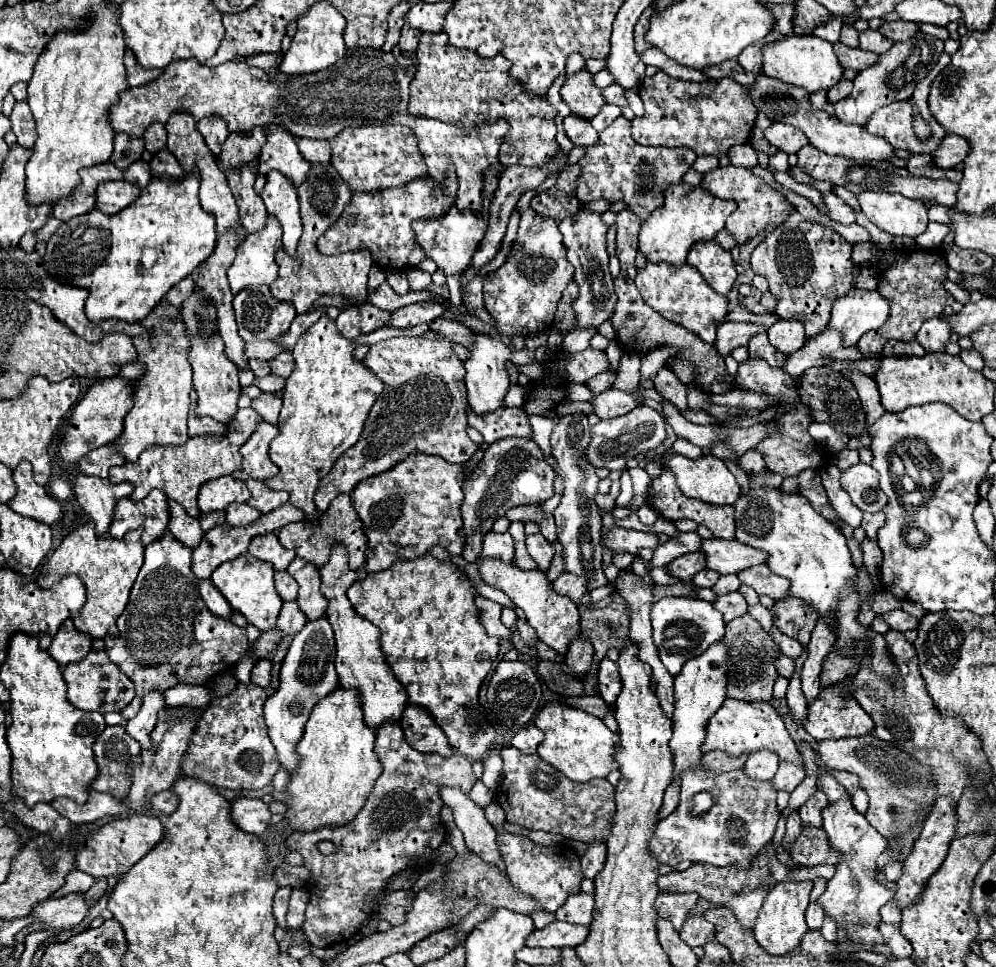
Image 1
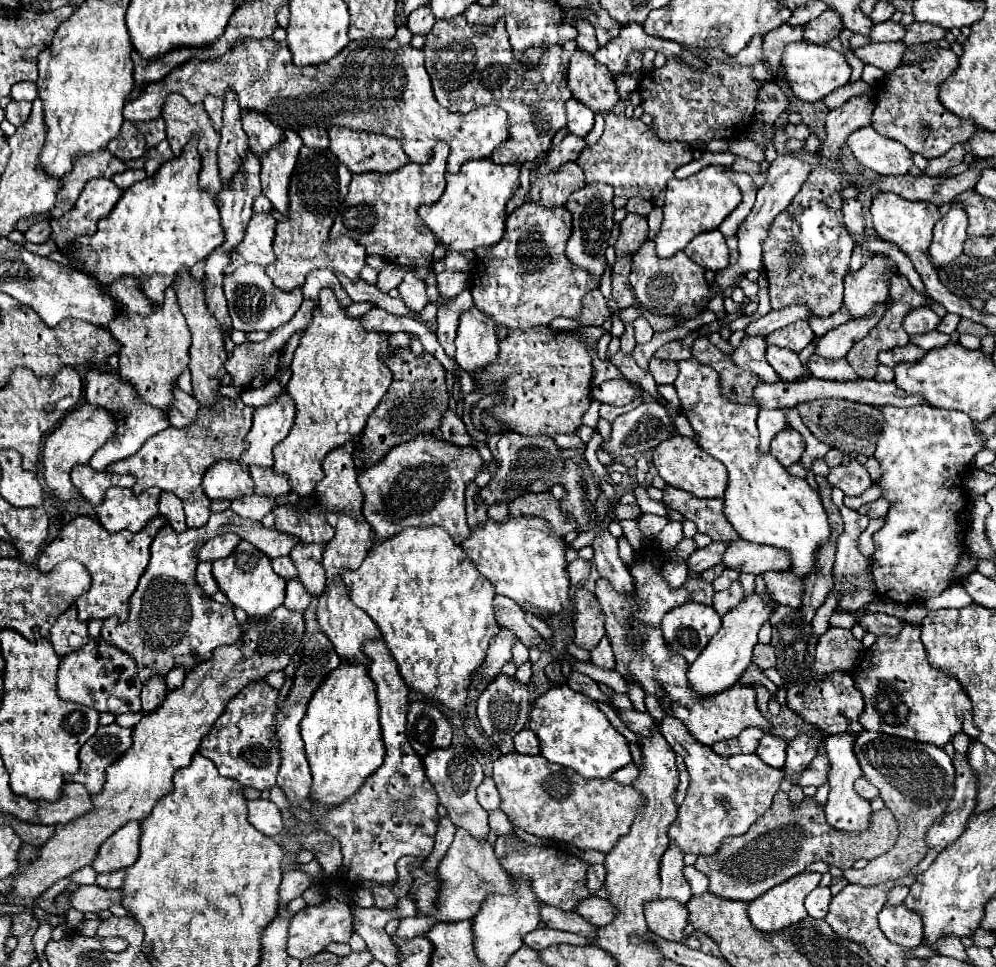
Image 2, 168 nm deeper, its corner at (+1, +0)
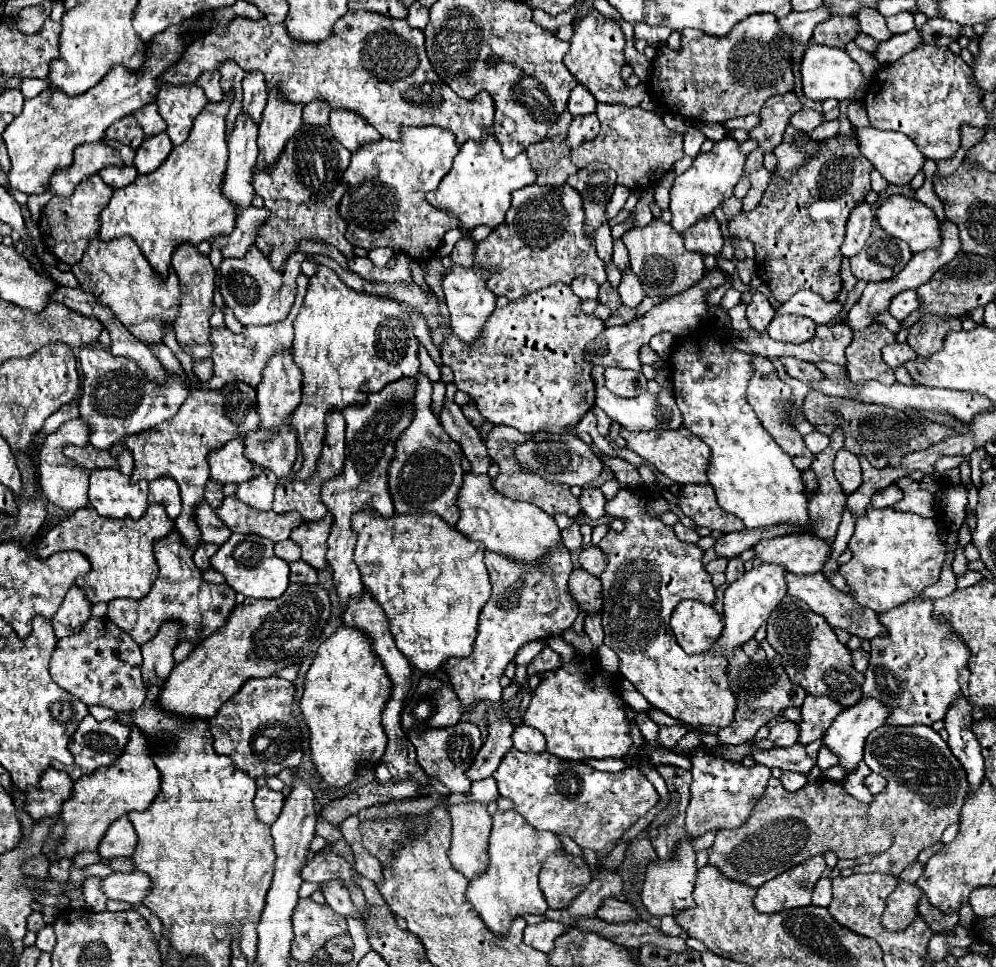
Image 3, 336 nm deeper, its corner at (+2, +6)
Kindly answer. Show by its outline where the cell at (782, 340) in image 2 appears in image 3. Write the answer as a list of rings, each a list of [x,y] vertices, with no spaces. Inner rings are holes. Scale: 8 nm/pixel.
[[[775,313],[771,323],[767,325],[769,337],[785,343],[803,343],[815,335],[815,323],[801,315],[781,315]]]

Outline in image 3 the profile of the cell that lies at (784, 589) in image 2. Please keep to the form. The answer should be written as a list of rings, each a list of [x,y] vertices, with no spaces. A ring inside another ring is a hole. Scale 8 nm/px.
[[[789,573],[787,575],[787,593],[791,597],[797,597],[797,599],[803,599],[813,613],[825,617],[825,621],[835,629],[835,627],[841,627],[841,629],[847,629],[851,635],[859,637],[859,639],[873,639],[877,635],[883,635],[887,633],[887,629],[883,629],[883,625],[879,623],[879,615],[867,607],[861,607],[851,595],[835,589],[823,573],[813,573],[813,575],[795,575],[795,573]]]

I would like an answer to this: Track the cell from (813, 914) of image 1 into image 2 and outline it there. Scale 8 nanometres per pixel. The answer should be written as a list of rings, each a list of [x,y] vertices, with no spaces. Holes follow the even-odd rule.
[[[816,887],[806,897],[806,911],[814,919],[822,919],[828,913],[828,903],[830,903],[830,889],[828,887]]]

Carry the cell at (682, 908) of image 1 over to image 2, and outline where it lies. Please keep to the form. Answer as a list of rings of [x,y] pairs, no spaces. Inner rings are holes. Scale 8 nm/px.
[[[674,845],[666,849],[660,865],[660,877],[662,877],[662,889],[660,889],[660,899],[674,899],[680,905],[686,905],[688,899],[692,897],[690,885],[682,875],[682,853]]]

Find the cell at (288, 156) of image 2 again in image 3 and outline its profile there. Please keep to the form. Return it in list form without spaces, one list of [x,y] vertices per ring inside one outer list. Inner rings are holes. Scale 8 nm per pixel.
[[[279,89],[269,91],[267,107],[259,121],[259,167],[271,167],[277,161],[279,153],[283,153],[283,145],[301,127],[301,111],[303,105],[287,101]]]

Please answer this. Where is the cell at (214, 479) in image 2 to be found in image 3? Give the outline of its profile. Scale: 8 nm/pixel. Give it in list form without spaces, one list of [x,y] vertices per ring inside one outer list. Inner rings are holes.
[[[237,437],[235,441],[229,441],[221,449],[213,451],[209,455],[209,467],[211,479],[221,481],[223,485],[249,481],[263,471],[243,455],[243,437]]]

